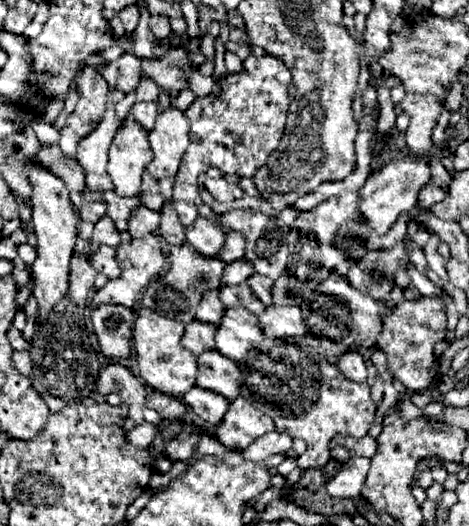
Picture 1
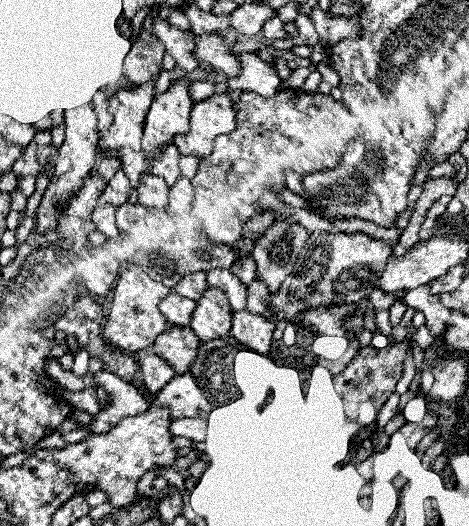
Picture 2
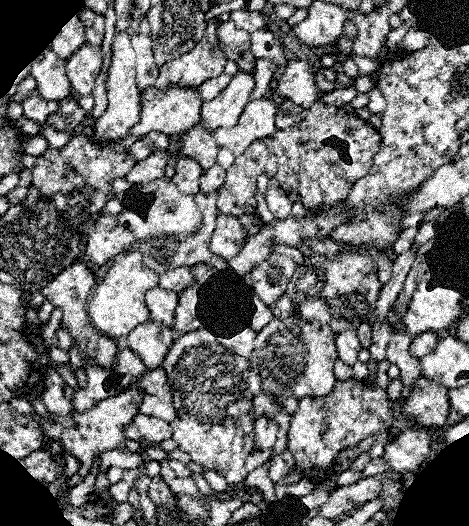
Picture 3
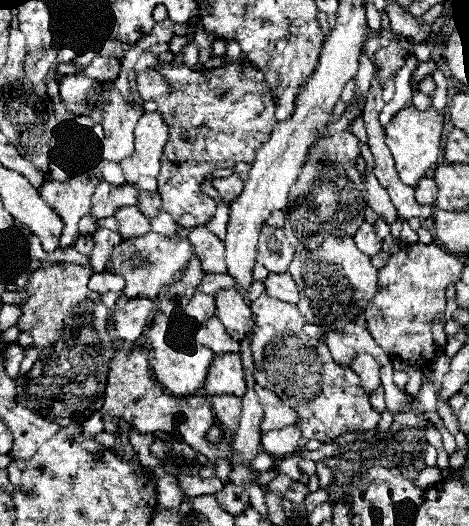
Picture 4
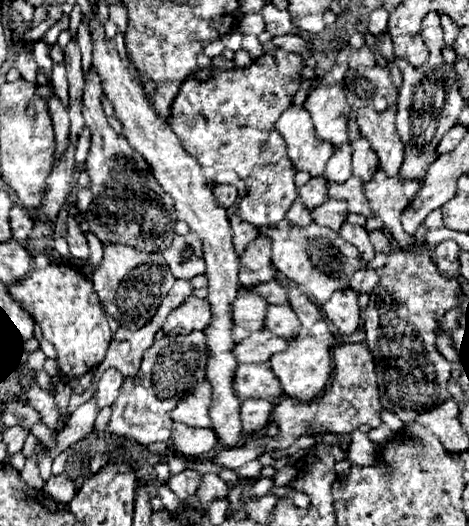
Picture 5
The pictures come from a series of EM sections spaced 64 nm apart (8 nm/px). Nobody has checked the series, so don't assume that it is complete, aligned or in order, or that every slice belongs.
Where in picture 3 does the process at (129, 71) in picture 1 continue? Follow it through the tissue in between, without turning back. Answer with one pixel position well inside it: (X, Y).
(237, 47)

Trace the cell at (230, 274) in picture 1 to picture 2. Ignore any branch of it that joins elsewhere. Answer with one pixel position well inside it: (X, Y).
(244, 269)

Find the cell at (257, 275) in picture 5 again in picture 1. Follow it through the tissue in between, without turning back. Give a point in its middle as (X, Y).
(203, 236)

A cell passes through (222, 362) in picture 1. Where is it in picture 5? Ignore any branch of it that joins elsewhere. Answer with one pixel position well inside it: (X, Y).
(255, 382)

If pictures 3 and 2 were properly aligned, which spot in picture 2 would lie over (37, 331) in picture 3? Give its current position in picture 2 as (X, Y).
(52, 368)

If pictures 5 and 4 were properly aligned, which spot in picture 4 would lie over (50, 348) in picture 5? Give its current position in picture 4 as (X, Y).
(439, 326)

